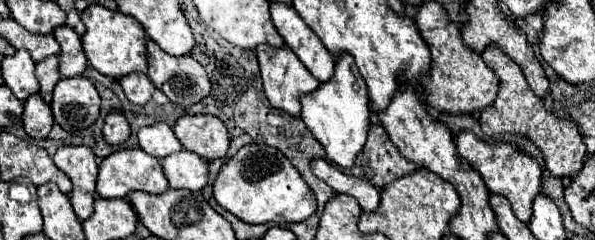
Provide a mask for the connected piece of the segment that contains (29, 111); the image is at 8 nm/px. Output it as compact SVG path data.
M38 93L30 95L22 113L22 125L26 135L32 139L44 139L50 133L52 123L54 119L50 107L42 101L42 97L38 97Z

